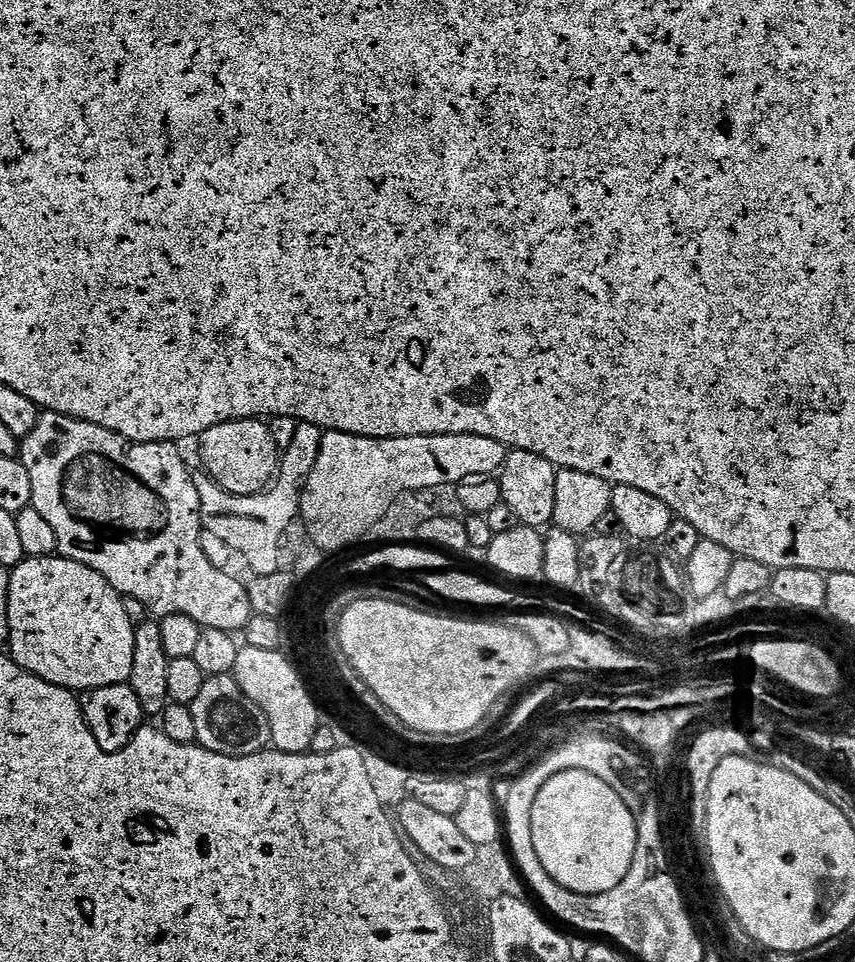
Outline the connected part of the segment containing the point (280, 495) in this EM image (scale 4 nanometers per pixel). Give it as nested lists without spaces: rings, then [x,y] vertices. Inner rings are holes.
[[[299,423],[292,445],[284,452],[284,459],[277,473],[279,483],[257,496],[235,496],[219,488],[213,480],[207,478],[196,480],[203,530],[222,538],[232,553],[239,559],[241,556],[253,568],[257,577],[281,571],[282,564],[276,554],[280,534],[288,527],[289,521],[299,517],[302,491],[300,483],[307,479],[310,470],[314,468],[323,437],[324,432],[318,426]]]

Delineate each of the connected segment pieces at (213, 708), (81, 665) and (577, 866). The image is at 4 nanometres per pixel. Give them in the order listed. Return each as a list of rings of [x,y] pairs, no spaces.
[[[235,675],[207,677],[201,693],[190,707],[194,714],[194,727],[198,729],[196,743],[200,747],[234,758],[253,756],[272,748],[270,718],[262,714],[262,706],[242,694],[242,686],[238,686]]]
[[[57,554],[55,556],[25,558],[19,566],[11,569],[8,577],[8,644],[10,645],[10,655],[19,668],[26,669],[30,674],[34,674],[54,686],[62,686],[73,690],[91,690],[102,686],[126,684],[131,681],[132,671],[134,670],[135,637],[136,625],[130,622],[120,593],[111,588],[106,582],[106,578],[102,578],[102,574],[90,570],[90,566],[82,566],[82,562],[74,562]]]
[[[582,770],[554,774],[554,778],[542,786],[538,798],[534,798],[534,850],[538,850],[538,858],[554,882],[583,896],[600,896],[614,890],[614,886],[626,878],[634,862],[636,844],[640,841],[636,832],[637,813],[628,809],[626,801],[623,795],[616,793],[601,778]]]

